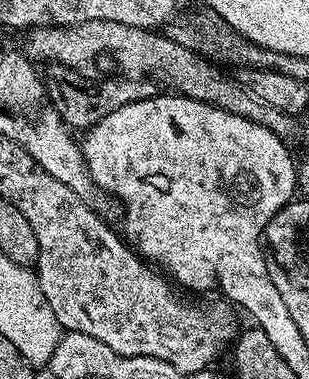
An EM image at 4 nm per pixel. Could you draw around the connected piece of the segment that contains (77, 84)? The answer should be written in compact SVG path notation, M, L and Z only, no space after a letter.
M52 63L47 66L47 69L48 98L52 101L60 118L64 120L64 124L73 131L87 131L102 119L106 119L110 111L118 111L118 107L126 107L126 103L150 99L158 93L156 82L148 81L144 77L115 75L116 77L108 77L105 81L91 81L90 78L83 77L80 71L65 65Z

